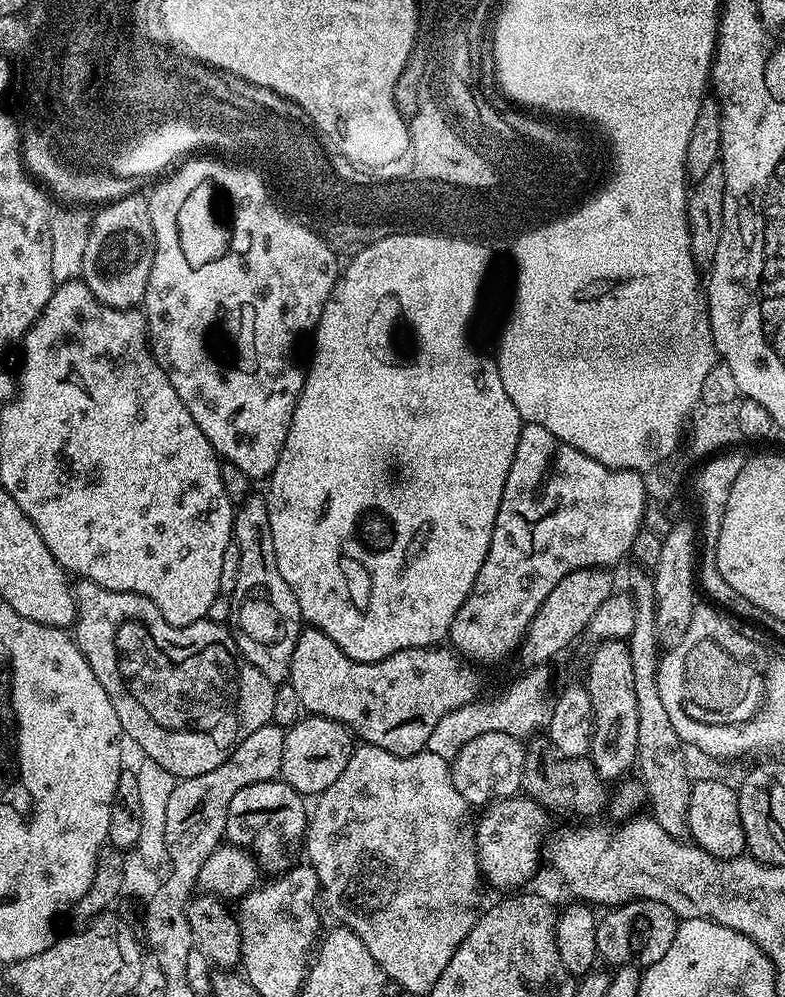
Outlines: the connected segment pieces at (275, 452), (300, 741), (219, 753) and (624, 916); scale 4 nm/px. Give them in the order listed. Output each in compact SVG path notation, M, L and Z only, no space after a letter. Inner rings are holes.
M188 158L160 181L161 184L154 185L148 196L148 208L146 204L146 216L152 219L152 236L156 239L156 249L148 264L146 294L142 301L152 352L157 362L164 367L164 373L170 378L174 390L178 390L178 398L182 398L186 410L190 410L190 418L198 422L198 430L206 434L210 446L221 461L238 466L238 470L242 470L242 474L249 478L271 477L292 425L292 415L300 392L304 388L306 368L303 363L300 365L300 343L307 332L308 335L315 333L324 303L330 298L342 271L341 261L331 245L325 246L318 231L297 222L288 212L276 209L272 205L273 197L269 188L261 186L256 176L248 176L248 172L232 172L232 168L220 168L220 164L206 164L199 158Z
M305 715L285 731L279 779L305 798L319 797L320 793L338 782L338 774L346 770L353 747L354 740L347 728L328 718Z
M81 579L75 585L74 595L76 597L74 643L79 646L80 653L84 655L86 662L90 662L90 670L94 670L94 678L98 678L98 682L102 682L102 686L114 706L114 714L118 714L121 733L127 739L129 736L144 751L143 755L147 759L158 762L158 766L162 766L162 770L166 770L181 780L194 778L195 775L207 774L230 759L235 748L244 739L249 738L250 734L260 727L272 724L277 685L268 681L257 668L247 664L233 651L230 647L230 632L225 625L203 619L190 626L176 628L174 625L168 624L166 618L162 618L162 610L158 610L158 606L154 606L154 602L150 602L150 598L139 596L133 592L111 592L85 579Z
M650 899L632 900L630 903L617 905L605 917L602 916L596 928L597 955L610 962L612 966L634 965L645 968L658 962L674 940L678 917L665 903Z

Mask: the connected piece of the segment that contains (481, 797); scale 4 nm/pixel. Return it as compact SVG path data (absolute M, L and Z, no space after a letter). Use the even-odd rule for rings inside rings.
M506 733L479 734L466 742L450 761L452 781L470 806L509 799L521 791L520 783L526 774L526 748L519 739Z

